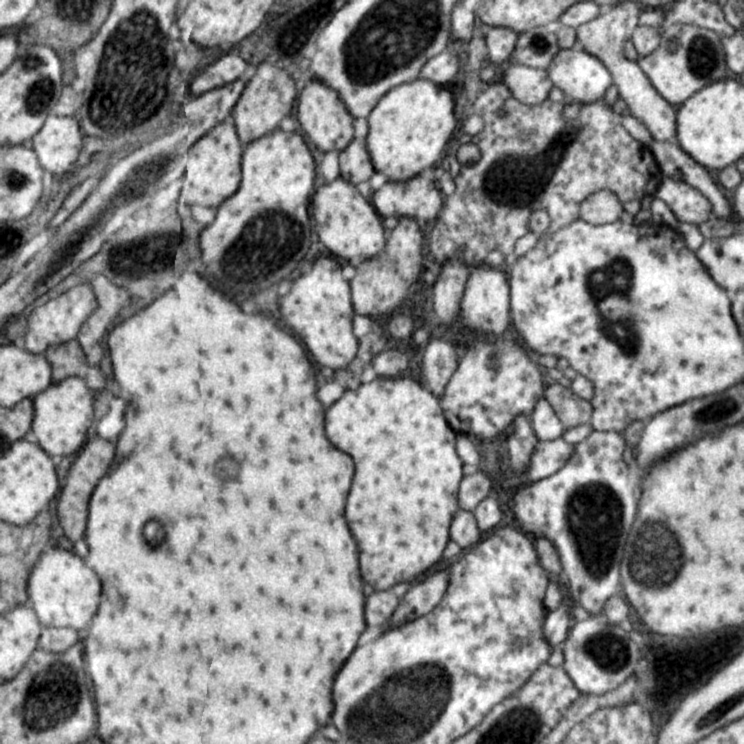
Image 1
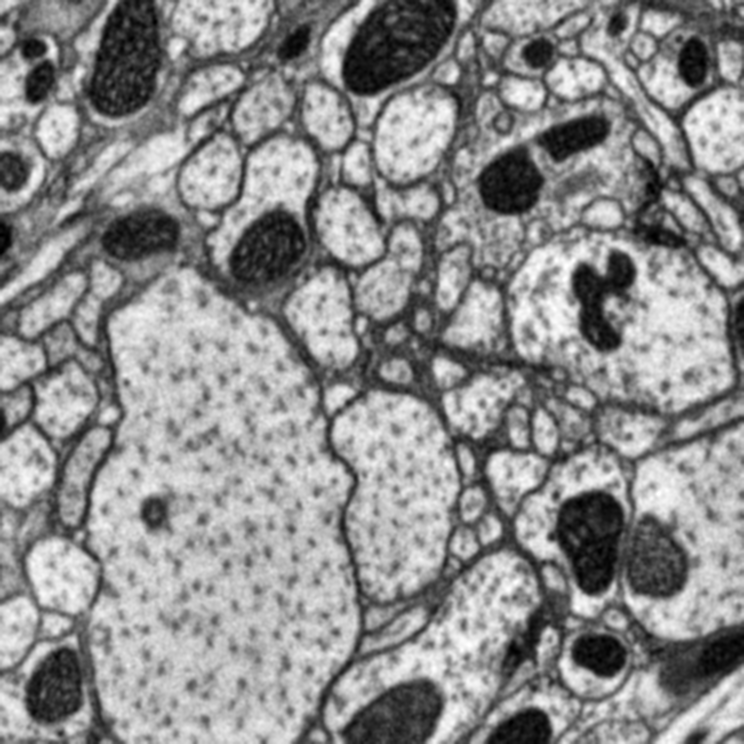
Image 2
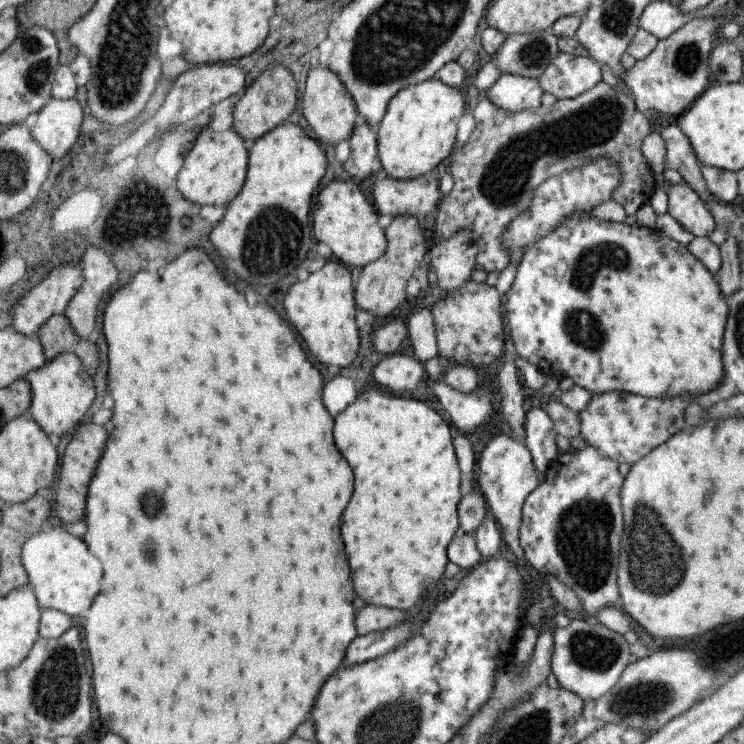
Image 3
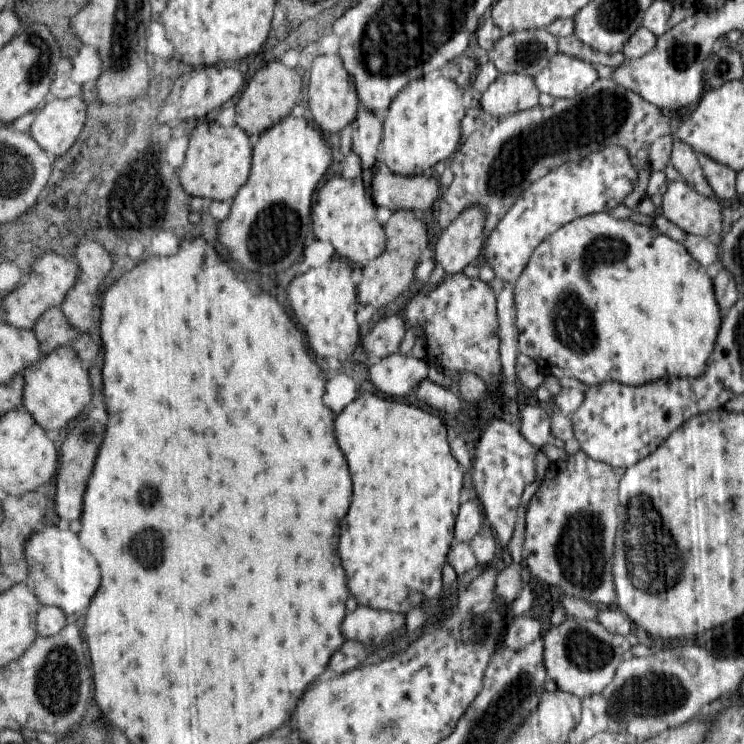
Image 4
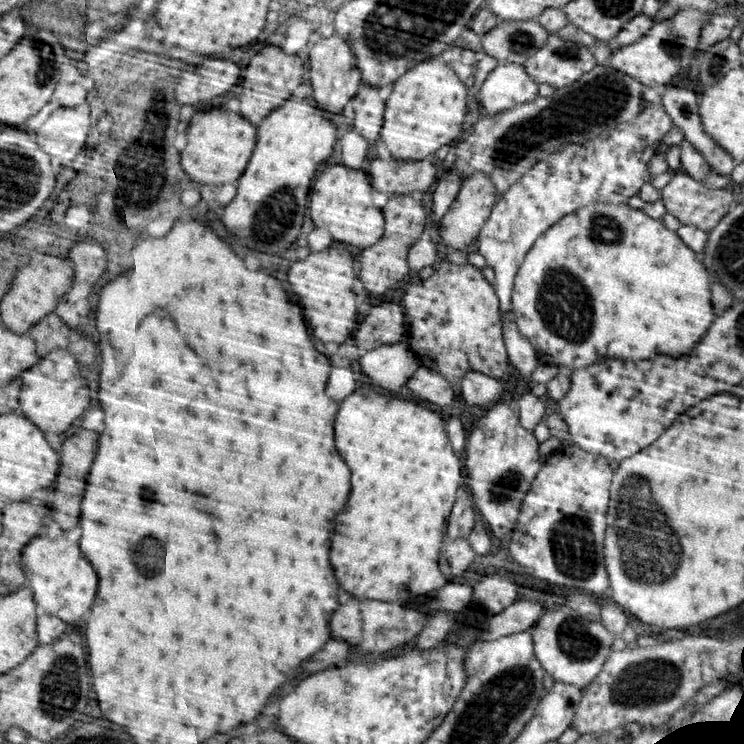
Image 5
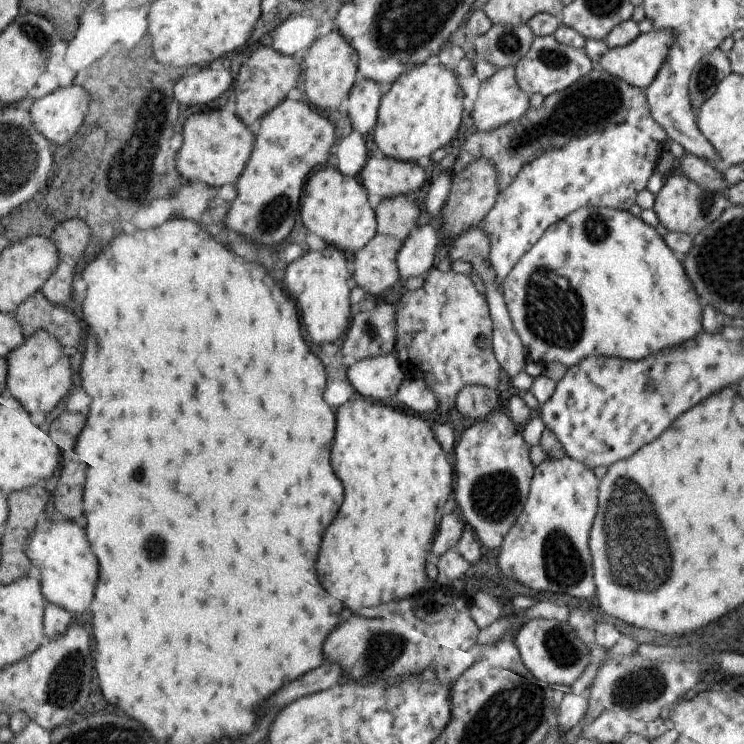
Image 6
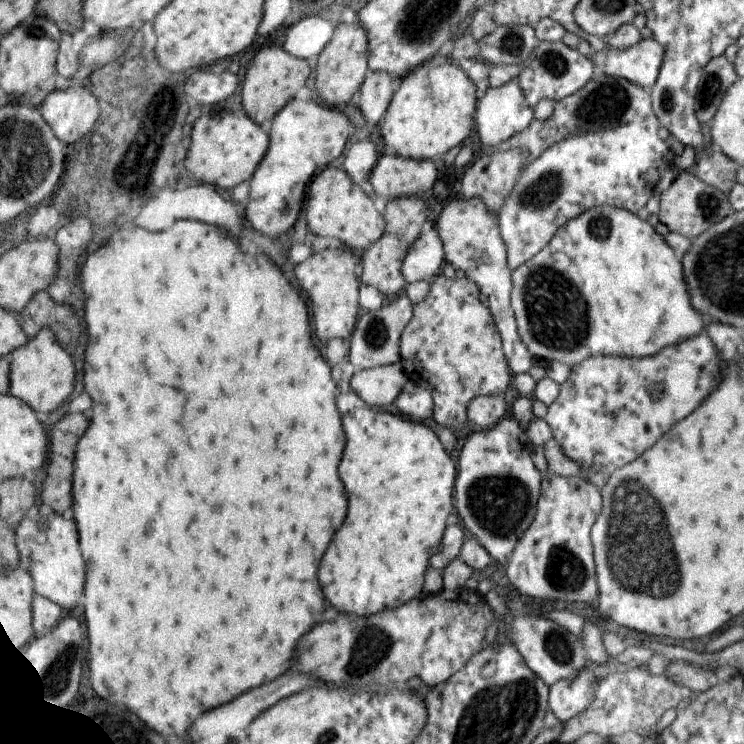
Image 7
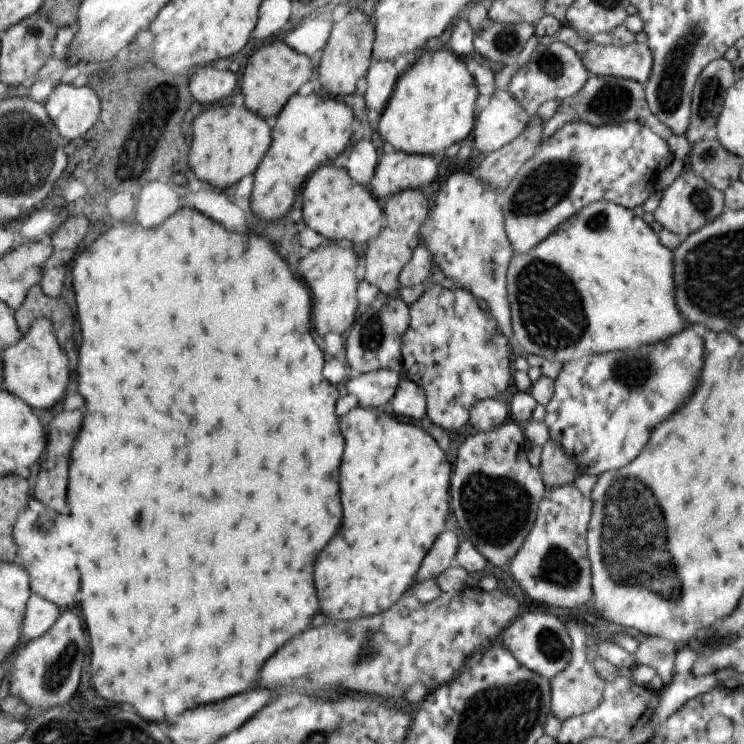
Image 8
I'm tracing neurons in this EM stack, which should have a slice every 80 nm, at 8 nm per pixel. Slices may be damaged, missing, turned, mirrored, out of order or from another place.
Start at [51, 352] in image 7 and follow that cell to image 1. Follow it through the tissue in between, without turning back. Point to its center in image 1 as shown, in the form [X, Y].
[63, 412]

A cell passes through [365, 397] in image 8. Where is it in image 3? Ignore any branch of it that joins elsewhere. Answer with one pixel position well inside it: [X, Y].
[401, 374]

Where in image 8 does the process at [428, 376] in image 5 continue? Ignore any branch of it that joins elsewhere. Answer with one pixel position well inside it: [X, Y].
[411, 400]

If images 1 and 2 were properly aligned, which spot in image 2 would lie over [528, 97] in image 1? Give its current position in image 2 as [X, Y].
[528, 106]

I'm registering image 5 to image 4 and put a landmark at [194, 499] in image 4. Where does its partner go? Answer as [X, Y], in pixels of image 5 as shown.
[192, 489]

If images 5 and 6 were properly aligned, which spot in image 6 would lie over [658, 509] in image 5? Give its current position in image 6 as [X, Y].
[652, 515]

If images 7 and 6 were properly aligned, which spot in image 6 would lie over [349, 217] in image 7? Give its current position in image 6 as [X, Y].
[341, 213]

